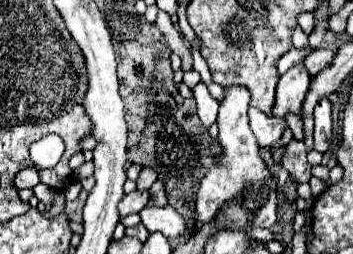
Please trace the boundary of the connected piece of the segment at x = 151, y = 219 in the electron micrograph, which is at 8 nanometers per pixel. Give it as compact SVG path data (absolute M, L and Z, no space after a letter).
M145 206L141 210L141 222L149 232L161 232L167 238L181 238L185 232L185 220L171 206L163 206L163 208Z

